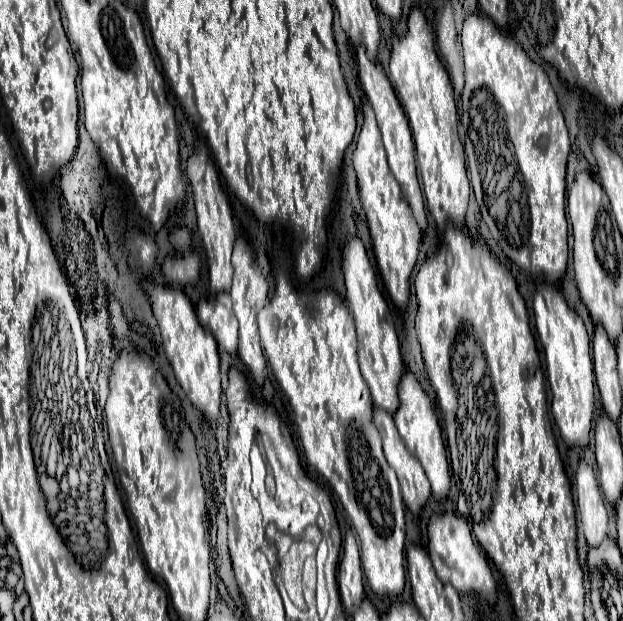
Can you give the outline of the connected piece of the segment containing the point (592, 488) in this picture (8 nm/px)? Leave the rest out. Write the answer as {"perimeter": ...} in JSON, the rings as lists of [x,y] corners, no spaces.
{"perimeter":[[[583,460],[579,462],[579,470],[575,474],[575,488],[577,488],[577,512],[583,522],[587,546],[595,548],[607,538],[607,510],[593,466],[589,466]]]}

